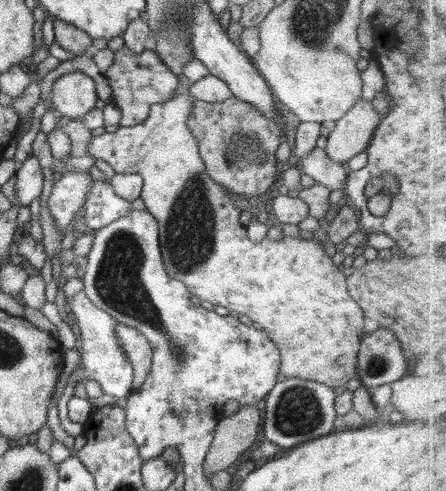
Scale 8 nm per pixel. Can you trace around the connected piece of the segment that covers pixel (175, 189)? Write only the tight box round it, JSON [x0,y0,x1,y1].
[86,19,367,390]

